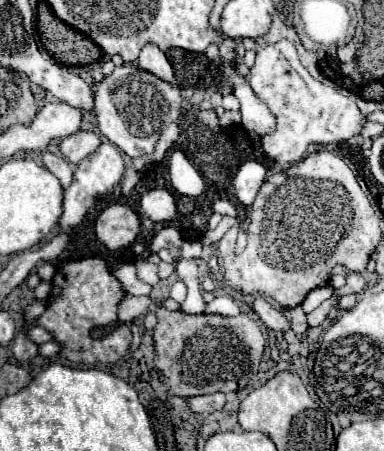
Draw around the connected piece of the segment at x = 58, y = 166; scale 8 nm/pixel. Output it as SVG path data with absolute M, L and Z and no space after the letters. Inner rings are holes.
M44 151L44 153L42 153L42 161L44 161L44 167L46 167L52 175L56 175L56 177L60 179L62 189L68 189L70 183L72 183L72 169L70 169L68 161L66 161L64 157L60 157L60 155L50 153L50 151Z

